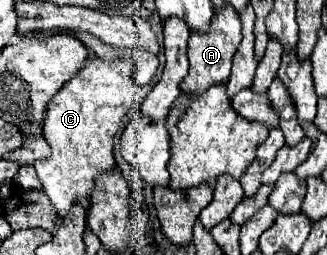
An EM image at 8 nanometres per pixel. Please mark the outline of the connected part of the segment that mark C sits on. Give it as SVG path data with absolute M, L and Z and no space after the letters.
M90 56L84 64L84 68L66 82L60 92L54 96L54 102L48 104L46 112L46 128L44 138L52 148L50 160L42 160L42 164L36 164L36 174L44 186L46 196L52 200L58 216L66 216L74 204L88 204L92 198L94 182L102 172L110 172L116 168L114 160L114 134L120 128L122 116L142 100L142 88L134 80L134 62L128 58L106 62L98 60L96 56Z

